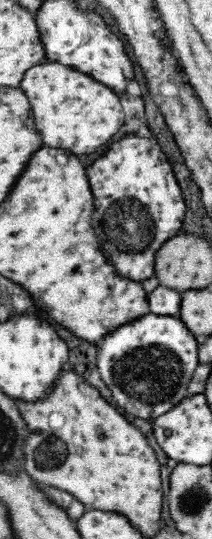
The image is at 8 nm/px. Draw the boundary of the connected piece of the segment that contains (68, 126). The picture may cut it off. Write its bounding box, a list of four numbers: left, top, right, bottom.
[22,62,124,154]

